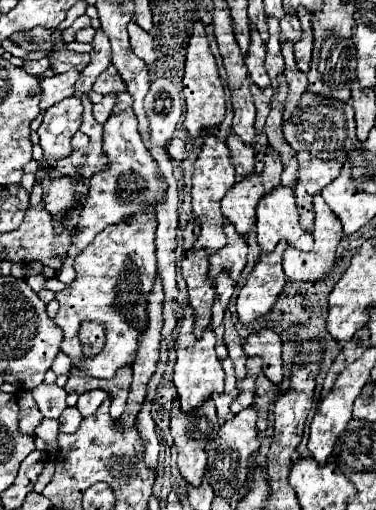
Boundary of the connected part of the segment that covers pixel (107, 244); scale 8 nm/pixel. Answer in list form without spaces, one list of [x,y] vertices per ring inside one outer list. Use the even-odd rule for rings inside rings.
[[[152,208],[104,228],[92,244],[74,258],[74,282],[62,292],[56,292],[60,310],[54,322],[64,334],[62,352],[70,356],[74,368],[88,372],[94,378],[112,378],[118,368],[130,366],[136,358],[138,336],[146,328],[146,296],[152,290],[156,276],[154,232],[156,212],[152,212]],[[80,320],[96,320],[106,328],[104,350],[92,360],[82,358],[80,340],[76,338]]]

